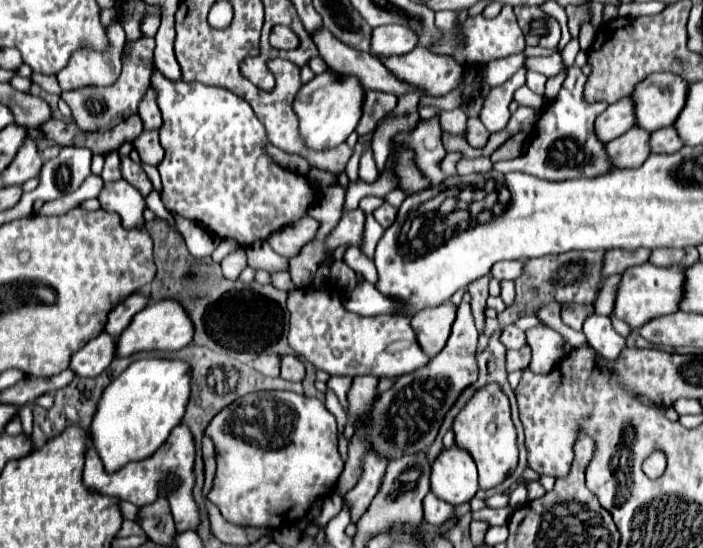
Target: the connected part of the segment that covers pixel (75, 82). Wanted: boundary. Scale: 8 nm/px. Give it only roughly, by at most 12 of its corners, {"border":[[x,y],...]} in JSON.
{"border":[[119,46],[81,50],[57,74],[63,90],[111,86],[121,74]]}

